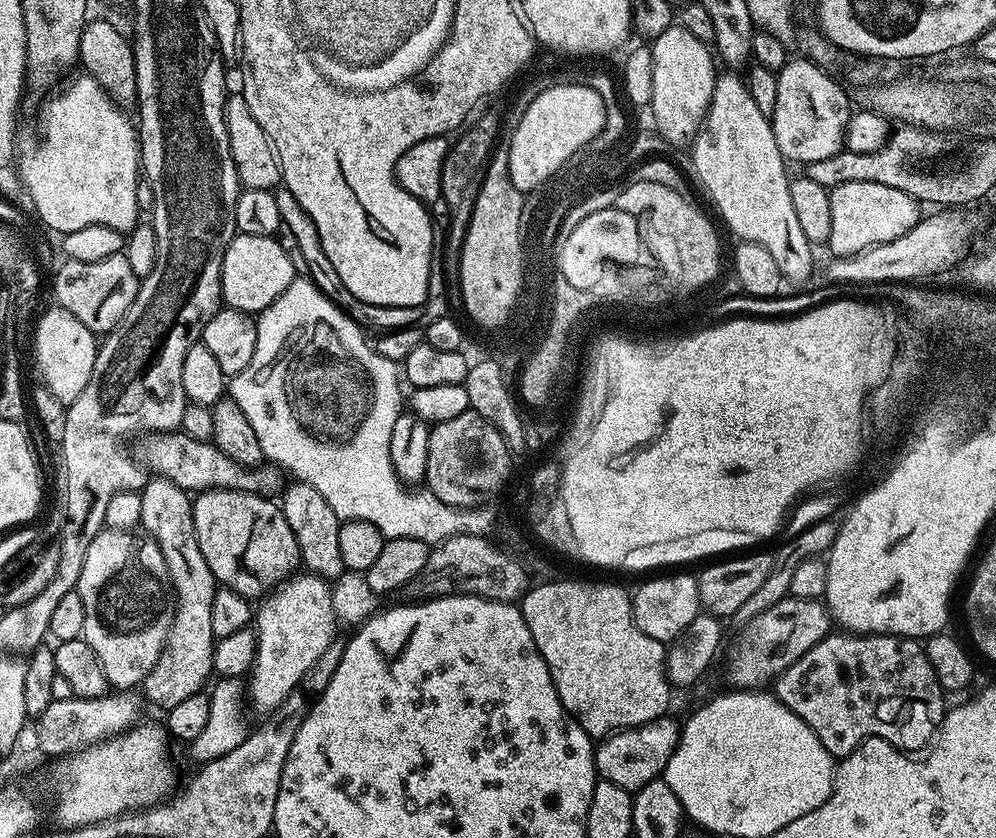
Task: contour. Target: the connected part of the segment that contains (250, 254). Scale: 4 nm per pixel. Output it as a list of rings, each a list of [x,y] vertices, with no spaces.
[[[235,235],[228,243],[220,275],[223,303],[249,314],[264,312],[297,279],[298,272],[276,236]]]

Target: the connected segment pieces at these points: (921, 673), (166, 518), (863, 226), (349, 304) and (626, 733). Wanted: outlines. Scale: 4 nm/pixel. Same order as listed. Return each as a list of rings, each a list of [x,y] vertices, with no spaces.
[[[830,634],[822,642],[818,642],[818,646],[811,648],[806,654],[802,654],[802,658],[798,658],[798,662],[794,662],[794,666],[790,666],[781,676],[777,676],[774,681],[774,695],[784,703],[787,708],[794,714],[798,714],[798,718],[802,718],[802,722],[806,722],[806,726],[810,726],[810,730],[814,730],[814,734],[818,734],[818,742],[822,742],[822,746],[834,758],[843,758],[851,754],[862,741],[867,740],[870,736],[877,736],[886,742],[890,742],[895,748],[899,748],[909,754],[919,753],[921,750],[927,749],[932,743],[932,737],[940,728],[941,722],[944,720],[946,711],[946,693],[941,688],[938,678],[934,674],[934,670],[928,661],[928,655],[924,652],[924,644],[919,639],[909,638],[907,636],[877,636],[875,634],[843,634],[844,636],[836,636]]]
[[[156,474],[153,477],[139,491],[142,498],[139,527],[145,528],[143,531],[156,541],[158,550],[162,550],[162,558],[166,558],[167,579],[174,593],[176,613],[170,626],[168,645],[154,670],[150,670],[150,674],[144,679],[142,691],[161,710],[167,710],[201,691],[208,676],[213,675],[214,637],[210,630],[210,602],[214,602],[218,585],[214,574],[210,574],[210,566],[206,566],[206,558],[202,558],[202,550],[198,550],[192,517],[193,497],[168,480],[167,476]]]
[[[842,182],[842,186],[829,191],[828,197],[830,198],[830,238],[827,247],[832,248],[833,257],[852,256],[863,248],[894,242],[894,238],[902,238],[906,230],[913,228],[922,219],[921,205],[913,196],[902,190],[894,190],[894,186],[882,186],[882,182]]]
[[[283,186],[277,187],[275,193],[281,225],[286,229],[286,232],[288,228],[289,234],[292,235],[293,242],[296,243],[297,250],[300,251],[301,258],[304,259],[305,266],[308,267],[308,272],[306,272],[307,279],[318,286],[318,290],[327,300],[332,301],[337,308],[348,313],[348,315],[352,317],[352,321],[365,330],[371,330],[371,328],[380,328],[376,330],[406,328],[415,321],[412,319],[418,315],[417,309],[374,306],[373,304],[367,304],[358,298],[354,298],[354,294],[350,294],[350,290],[346,290],[346,286],[342,286],[342,278],[338,278],[338,274],[334,274],[334,266],[326,263],[324,252],[320,249],[320,239],[318,238],[312,219],[298,206],[298,202],[290,194],[288,188]]]
[[[668,719],[651,720],[649,724],[624,728],[620,732],[613,732],[611,736],[603,737],[594,748],[597,777],[606,782],[614,782],[614,786],[622,786],[633,794],[646,786],[646,782],[661,779],[666,762],[670,762],[680,741],[681,725]]]

